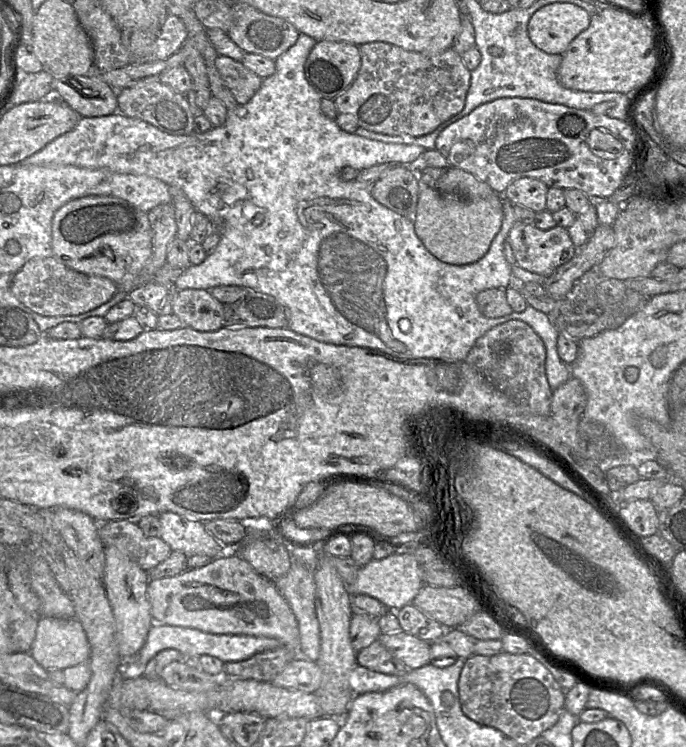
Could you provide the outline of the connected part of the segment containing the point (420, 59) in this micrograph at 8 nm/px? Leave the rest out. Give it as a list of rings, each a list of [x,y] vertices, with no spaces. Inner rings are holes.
[[[370,42],[360,45],[359,50],[361,66],[358,74],[352,84],[334,99],[334,103],[338,114],[353,115],[361,128],[387,135],[422,136],[433,132],[463,110],[470,87],[471,71],[454,49],[429,54],[404,50],[386,42]]]

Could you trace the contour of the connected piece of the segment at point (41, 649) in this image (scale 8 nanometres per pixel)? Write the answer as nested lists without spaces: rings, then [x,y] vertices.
[[[41,617],[29,653],[46,670],[64,670],[87,662],[90,645],[75,617]]]

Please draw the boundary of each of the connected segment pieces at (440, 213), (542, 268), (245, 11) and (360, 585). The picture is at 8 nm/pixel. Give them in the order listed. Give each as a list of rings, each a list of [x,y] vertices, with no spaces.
[[[422,185],[413,218],[417,236],[440,261],[467,265],[480,260],[489,250],[503,220],[500,194],[469,200],[438,191],[433,185]]]
[[[516,223],[509,231],[507,241],[512,247],[516,265],[545,277],[549,277],[557,267],[570,261],[577,251],[567,229],[559,225],[549,230],[540,230],[530,224]]]
[[[237,3],[231,9],[233,25],[227,35],[246,53],[275,60],[293,46],[300,35],[287,20],[267,15],[251,5]]]
[[[395,552],[381,560],[372,559],[359,570],[356,581],[347,585],[351,596],[366,594],[376,598],[390,611],[396,611],[412,603],[424,582],[421,575],[421,566],[413,555],[406,552]]]

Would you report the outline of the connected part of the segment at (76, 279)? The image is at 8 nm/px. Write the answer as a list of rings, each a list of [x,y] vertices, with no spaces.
[[[51,256],[27,261],[13,275],[10,289],[12,294],[33,312],[54,317],[79,315],[99,307],[116,294],[117,284],[106,277],[72,270]]]

